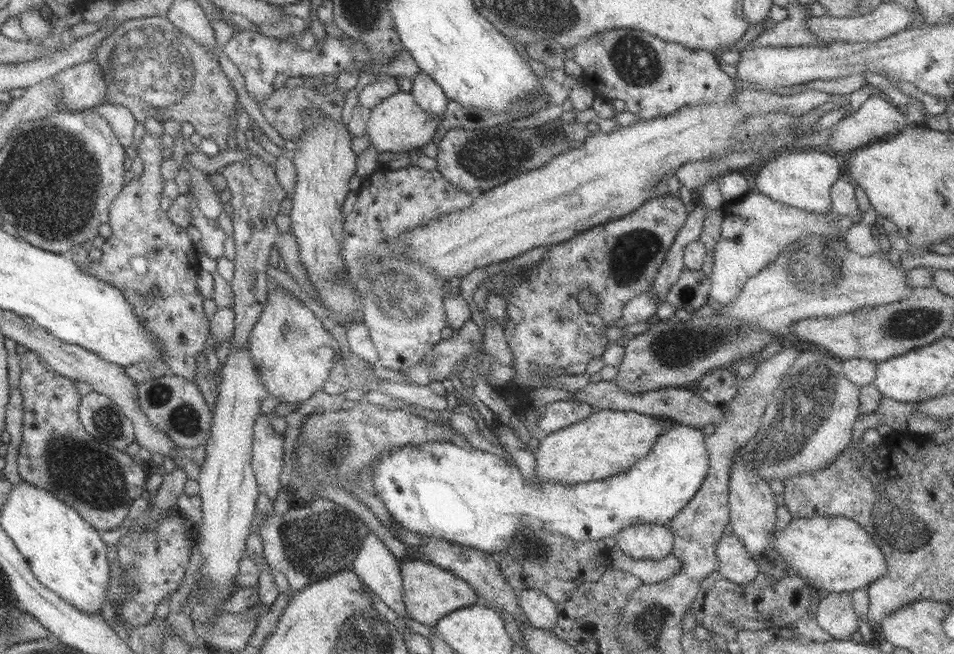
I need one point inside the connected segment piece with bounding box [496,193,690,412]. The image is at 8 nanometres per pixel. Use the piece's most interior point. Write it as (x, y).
(619, 260)

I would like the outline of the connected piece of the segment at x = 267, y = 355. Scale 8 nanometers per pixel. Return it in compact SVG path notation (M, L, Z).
M273 279L269 280L268 302L253 326L249 345L257 373L269 396L280 398L284 404L297 403L297 406L314 392L323 390L330 370L342 358L338 341L316 314Z

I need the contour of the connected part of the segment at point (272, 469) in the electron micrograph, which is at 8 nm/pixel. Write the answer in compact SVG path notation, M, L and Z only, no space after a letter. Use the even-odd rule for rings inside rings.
M261 414L255 420L254 441L252 442L252 468L257 483L274 501L278 493L284 489L280 482L282 466L284 466L284 436L276 433L270 418Z

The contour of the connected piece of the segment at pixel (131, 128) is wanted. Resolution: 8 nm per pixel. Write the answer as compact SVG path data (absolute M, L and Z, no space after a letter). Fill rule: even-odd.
M107 102L102 106L92 107L89 112L98 113L114 130L119 143L124 147L132 146L133 134L140 128L135 116L123 105L116 106Z

